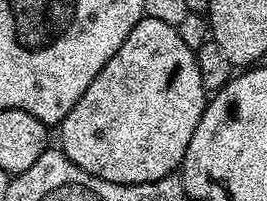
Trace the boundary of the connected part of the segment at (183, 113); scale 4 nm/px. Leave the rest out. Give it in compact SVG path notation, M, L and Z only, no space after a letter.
M143 16L136 24L136 28L132 28L132 32L128 32L128 40L124 40L124 44L120 44L120 48L116 48L116 56L112 56L112 60L108 60L108 64L104 64L104 68L100 68L96 80L92 80L92 84L88 84L88 92L84 92L84 96L80 96L80 100L76 100L76 108L72 108L72 112L68 112L68 116L64 116L64 120L60 123L60 131L62 130L60 149L68 160L72 160L72 164L76 164L76 168L84 168L84 172L88 172L92 176L100 176L112 184L155 182L164 176L175 173L181 167L184 156L188 152L188 144L192 144L192 132L196 132L196 128L200 124L200 116L206 111L207 101L208 92L200 80L198 55L188 48L188 44L184 44L184 40L180 40L178 27L164 24L164 20Z

